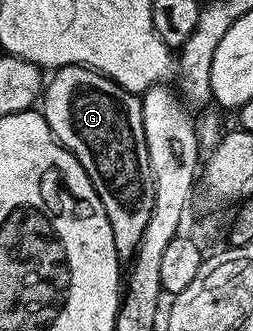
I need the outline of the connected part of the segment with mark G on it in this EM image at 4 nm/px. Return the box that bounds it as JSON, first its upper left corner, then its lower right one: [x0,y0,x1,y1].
[41,67,153,261]

